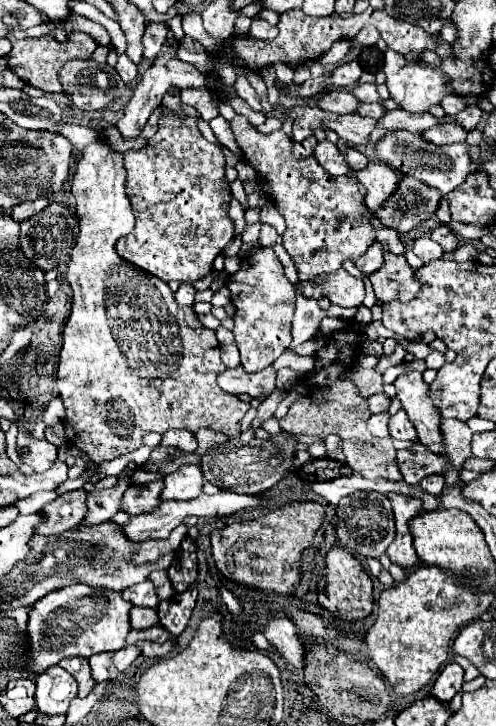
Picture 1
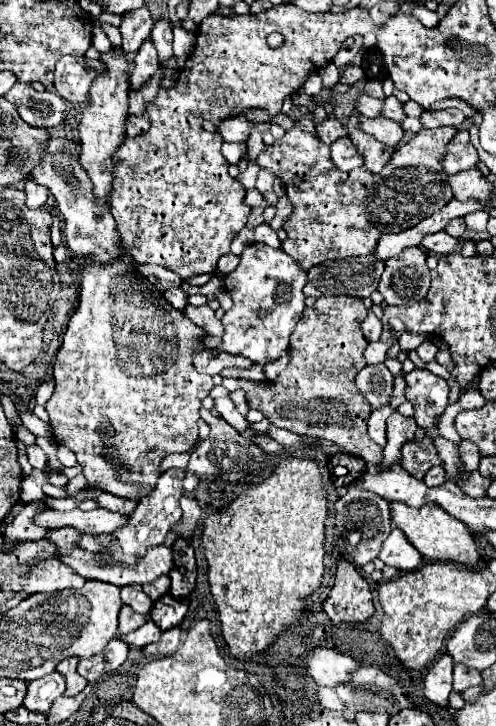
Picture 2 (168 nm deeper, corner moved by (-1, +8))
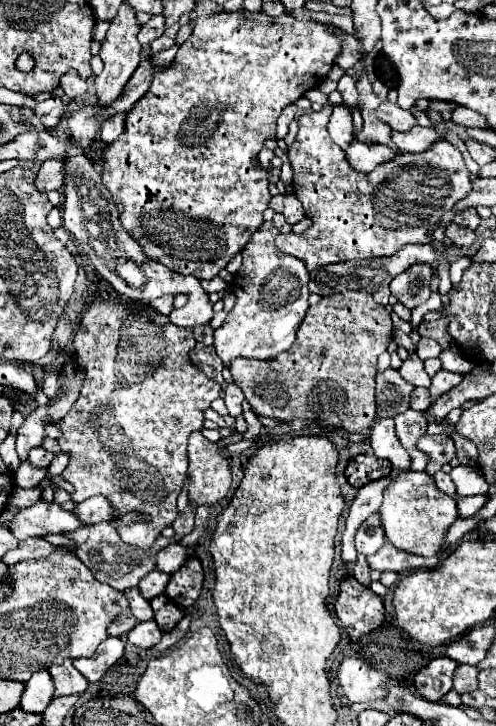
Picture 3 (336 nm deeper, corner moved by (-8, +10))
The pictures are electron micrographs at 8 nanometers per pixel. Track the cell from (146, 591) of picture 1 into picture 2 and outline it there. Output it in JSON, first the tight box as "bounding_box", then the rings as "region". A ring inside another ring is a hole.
{"bounding_box":[121,586,153,614],"region":[[[123,586],[121,588],[121,600],[125,604],[129,604],[139,614],[149,614],[151,604],[153,604],[141,586]]]}

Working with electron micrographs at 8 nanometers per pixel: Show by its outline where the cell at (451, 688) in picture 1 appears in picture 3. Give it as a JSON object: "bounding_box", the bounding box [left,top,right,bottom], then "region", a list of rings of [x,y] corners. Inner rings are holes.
{"bounding_box":[414,656,458,702],"region":[[[446,656],[434,658],[428,666],[424,666],[414,676],[414,688],[426,700],[432,700],[432,702],[442,700],[442,696],[452,688],[452,674],[456,666],[458,664]]]}

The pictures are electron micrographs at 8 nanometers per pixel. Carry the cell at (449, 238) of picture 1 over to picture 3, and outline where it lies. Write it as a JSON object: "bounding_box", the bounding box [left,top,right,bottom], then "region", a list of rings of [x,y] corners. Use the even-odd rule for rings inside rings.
{"bounding_box":[452,208,480,230],"region":[[[466,208],[466,210],[458,212],[452,222],[456,222],[458,226],[466,226],[470,230],[476,230],[478,224],[480,224],[480,216],[478,216],[478,212],[474,208]]]}

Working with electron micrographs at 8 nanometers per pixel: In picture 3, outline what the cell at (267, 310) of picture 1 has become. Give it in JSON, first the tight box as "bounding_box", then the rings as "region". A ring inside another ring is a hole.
{"bounding_box":[214,222,308,364],"region":[[[264,222],[254,238],[242,250],[242,266],[236,272],[234,294],[236,304],[228,312],[224,324],[214,330],[214,350],[224,364],[234,358],[274,358],[294,344],[296,330],[308,310],[308,270],[302,260],[280,252],[274,246],[278,228]]]}

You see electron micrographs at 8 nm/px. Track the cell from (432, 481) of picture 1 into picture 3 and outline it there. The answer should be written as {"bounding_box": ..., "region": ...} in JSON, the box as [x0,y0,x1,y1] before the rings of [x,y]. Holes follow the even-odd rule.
{"bounding_box":[434,472,456,496],"region":[[[436,472],[434,476],[434,482],[436,482],[436,486],[442,490],[442,492],[446,492],[448,496],[456,496],[456,486],[454,486],[454,482],[452,482],[452,478],[446,474],[446,472]]]}

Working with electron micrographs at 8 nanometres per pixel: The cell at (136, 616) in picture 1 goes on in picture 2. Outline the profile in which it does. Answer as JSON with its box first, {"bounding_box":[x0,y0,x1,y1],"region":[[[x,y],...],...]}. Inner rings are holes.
{"bounding_box":[119,604,147,634],"region":[[[127,604],[121,608],[119,612],[119,634],[127,634],[139,626],[143,626],[147,622],[147,616],[145,614],[139,614],[139,612],[133,612],[133,608],[129,608]]]}

